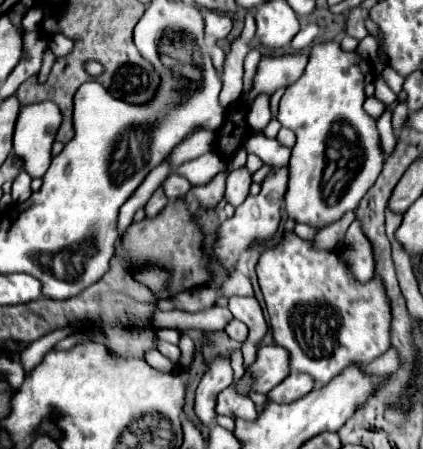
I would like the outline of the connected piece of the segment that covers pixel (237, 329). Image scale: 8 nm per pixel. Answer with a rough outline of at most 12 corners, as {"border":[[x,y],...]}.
{"border":[[232,320],[224,330],[232,340],[244,342],[248,328]]}

